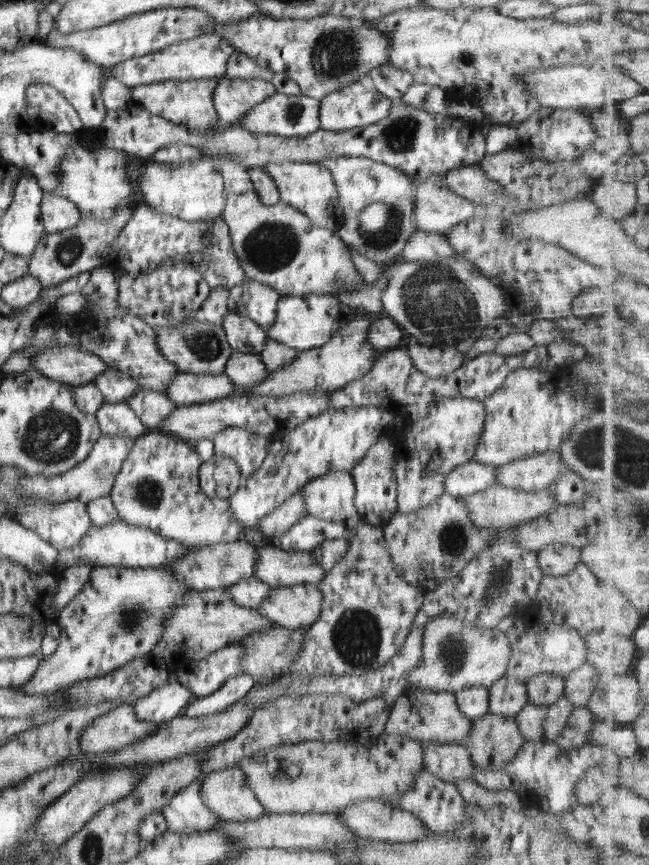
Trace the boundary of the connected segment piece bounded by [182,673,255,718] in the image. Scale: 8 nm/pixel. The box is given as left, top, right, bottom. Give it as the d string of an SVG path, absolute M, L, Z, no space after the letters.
M246 673L233 676L212 694L204 697L194 696L182 715L189 718L197 718L225 711L231 704L245 698L254 686L255 679Z

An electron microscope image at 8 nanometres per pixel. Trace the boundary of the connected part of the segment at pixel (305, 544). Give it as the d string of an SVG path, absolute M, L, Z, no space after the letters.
M307 515L298 525L276 538L275 545L286 551L312 551L326 540L341 539L347 530L342 523Z

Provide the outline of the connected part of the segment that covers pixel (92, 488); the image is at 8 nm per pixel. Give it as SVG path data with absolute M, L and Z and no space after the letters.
M102 434L88 453L88 456L65 473L45 478L43 476L36 478L30 476L22 477L19 480L21 494L27 496L27 498L51 499L54 503L79 500L84 504L88 504L90 501L100 497L111 496L116 477L121 471L128 453L134 446L135 440L136 438Z

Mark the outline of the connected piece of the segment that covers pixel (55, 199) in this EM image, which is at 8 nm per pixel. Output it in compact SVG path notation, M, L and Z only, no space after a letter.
M60 189L55 190L54 193L45 192L40 206L43 218L43 227L45 232L49 234L60 233L63 230L68 230L69 228L76 226L82 215L80 209L76 206L76 204L74 204L74 202L64 198L60 194Z

